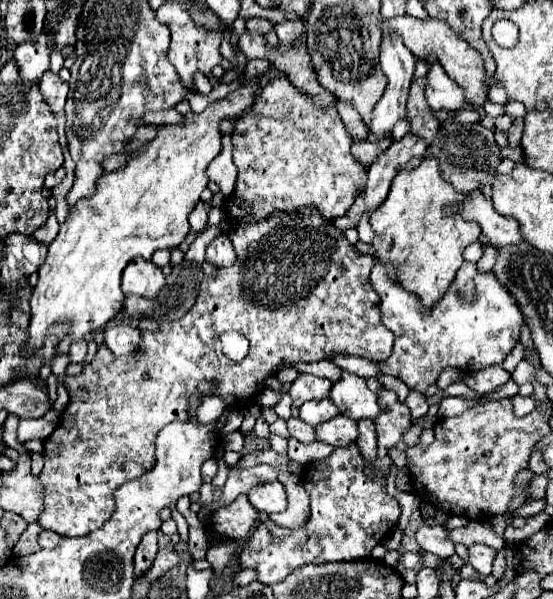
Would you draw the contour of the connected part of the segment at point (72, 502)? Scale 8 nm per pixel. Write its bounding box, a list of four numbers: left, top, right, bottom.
[39,207,393,537]

